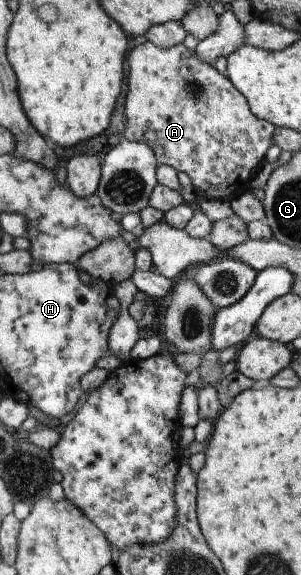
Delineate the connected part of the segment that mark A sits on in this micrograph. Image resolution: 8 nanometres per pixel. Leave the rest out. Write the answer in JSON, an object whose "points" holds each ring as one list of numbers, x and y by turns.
{"points":[[151,41,141,44,128,52,126,56,129,64,129,91,127,92,125,110,127,110,127,128,123,133,123,138,128,141,141,141,147,143,156,154,159,165,171,165,179,171,185,172,191,179,197,193,209,199,219,199,221,202,231,202,236,196,242,195,247,190,251,190,251,180,253,180,253,168,265,161,267,150,274,144,273,133,276,127,272,122,264,121,256,117,249,108,247,99,235,88,235,85,223,74,219,73,213,65,201,62,193,49,186,48,183,44,168,49,155,46]]}

